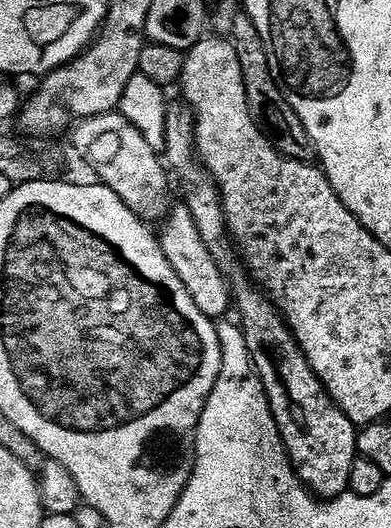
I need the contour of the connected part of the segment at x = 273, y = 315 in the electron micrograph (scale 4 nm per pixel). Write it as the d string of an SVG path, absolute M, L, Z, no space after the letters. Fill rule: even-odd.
M171 102L167 106L162 159L173 176L173 171L175 171L175 176L179 179L179 188L183 191L182 203L187 205L189 214L193 214L193 222L197 222L201 242L205 242L205 246L209 246L209 254L213 254L215 261L220 264L224 273L229 277L229 291L233 297L234 311L239 311L240 318L238 317L238 319L241 321L245 346L249 346L251 361L256 374L259 375L259 381L263 384L269 402L269 410L275 419L283 449L286 450L287 457L291 460L291 467L294 468L299 476L299 481L307 487L307 491L311 495L320 498L339 496L342 492L347 491L349 466L353 466L357 455L355 450L357 425L349 418L345 418L345 414L335 405L333 398L329 398L325 386L317 378L317 374L313 374L305 354L300 350L299 343L295 341L294 334L288 330L287 323L280 316L278 308L252 283L248 273L238 263L234 264L234 260L237 260L237 249L227 231L227 219L223 217L223 203L219 198L219 187L215 185L215 179L209 175L207 169L196 159L195 120L191 117L191 107L185 102L178 103Z

